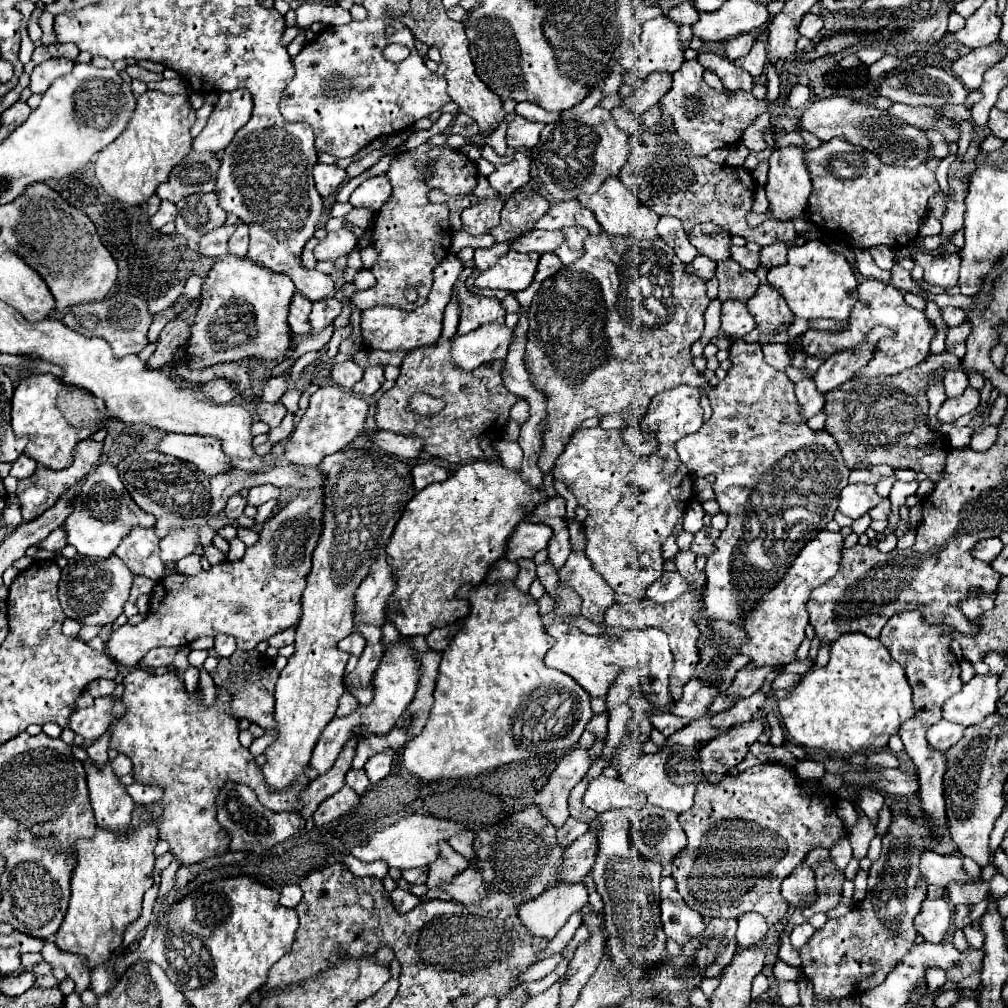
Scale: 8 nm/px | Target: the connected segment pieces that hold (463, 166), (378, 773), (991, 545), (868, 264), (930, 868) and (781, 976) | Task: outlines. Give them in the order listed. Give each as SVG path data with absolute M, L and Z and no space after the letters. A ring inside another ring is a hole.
M421 144L415 150L401 152L391 160L389 180L393 184L391 198L373 214L373 240L371 246L379 252L377 264L371 268L377 278L377 286L365 292L357 292L351 302L365 310L377 304L395 306L407 312L423 306L427 302L433 268L449 254L451 248L451 226L449 226L449 208L445 204L431 204L427 192L431 188L441 188L445 194L473 194L477 186L479 170L477 166L459 150L447 146L429 146ZM405 288L415 288L419 298L409 302L403 292Z
M383 750L375 756L371 756L365 764L365 772L367 772L367 778L371 782L377 782L377 780L383 780L389 770L391 770L391 758L393 758L393 750Z
M987 538L987 540L979 540L973 546L971 556L977 560L983 560L983 562L993 562L1001 550L1003 550L1003 544L999 538Z
M855 248L856 261L853 267L864 277L874 278L885 283L891 281L890 272L880 269L873 261L868 249Z
M925 852L921 856L921 874L927 880L927 884L937 886L949 886L951 882L967 884L969 878L963 870L963 858L961 856L941 856L937 852Z
M779 960L779 962L773 966L773 974L775 974L777 982L789 982L789 980L799 980L801 970L797 970L797 968L793 968L793 966L787 966L785 962Z

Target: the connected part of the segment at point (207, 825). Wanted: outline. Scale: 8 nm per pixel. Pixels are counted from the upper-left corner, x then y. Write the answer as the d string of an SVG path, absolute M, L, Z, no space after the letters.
M137 668L129 672L123 680L125 692L121 696L125 712L121 718L115 718L109 726L109 748L115 748L119 754L125 754L133 762L133 778L137 784L149 784L163 788L163 796L159 800L161 804L161 818L157 818L157 830L159 840L169 842L169 852L175 856L175 860L181 866L199 864L213 856L223 856L229 852L231 836L229 832L219 826L217 822L217 796L219 790L225 786L225 780L245 784L255 790L259 802L273 810L273 812L299 812L301 800L299 796L309 786L307 776L297 776L287 788L283 790L271 790L265 784L265 778L261 774L261 766L257 766L253 754L239 744L239 720L231 714L231 694L227 690L217 690L217 700L213 706L203 704L203 694L197 688L193 694L187 692L185 682L175 672L165 672L161 676L151 676L149 672Z

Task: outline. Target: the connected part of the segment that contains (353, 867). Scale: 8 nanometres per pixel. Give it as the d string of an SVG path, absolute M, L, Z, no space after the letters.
M347 856L345 858L345 866L353 874L357 874L357 876L377 876L379 880L383 880L387 876L387 872L389 872L389 866L383 860L377 860L377 862L361 862L355 856Z

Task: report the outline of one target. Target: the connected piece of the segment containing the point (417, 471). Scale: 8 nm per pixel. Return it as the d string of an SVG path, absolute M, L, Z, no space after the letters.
M427 462L427 464L417 464L417 466L413 468L413 486L415 486L417 492L421 492L425 486L429 486L429 484L433 484L433 482L443 482L443 480L447 480L447 478L449 478L447 468L441 468L441 466L431 464L431 462Z

